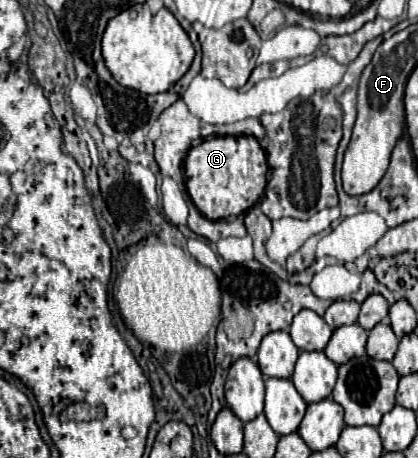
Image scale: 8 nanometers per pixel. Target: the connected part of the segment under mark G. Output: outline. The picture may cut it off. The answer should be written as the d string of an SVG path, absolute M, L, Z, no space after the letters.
M214 136L192 146L184 160L186 188L194 206L208 220L238 216L252 208L266 188L266 154L254 136Z

